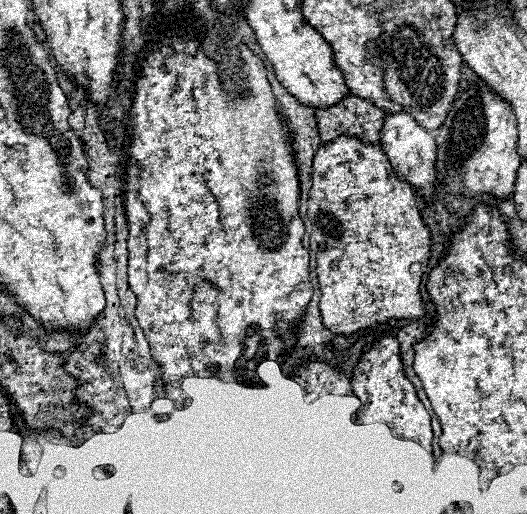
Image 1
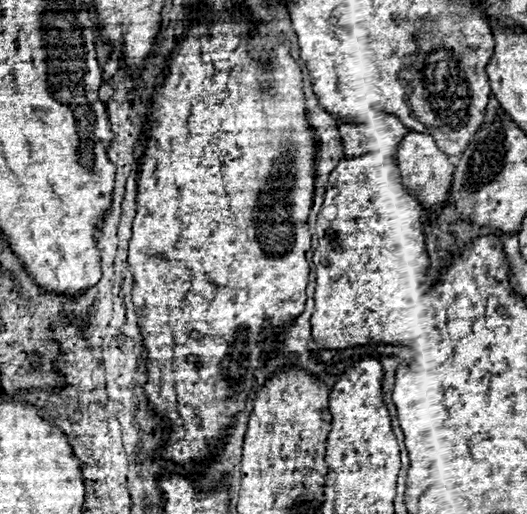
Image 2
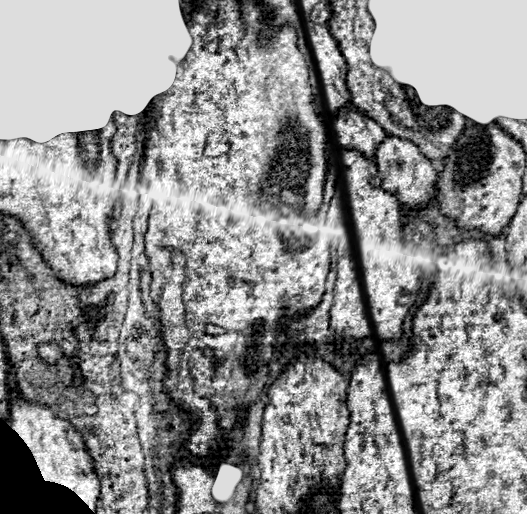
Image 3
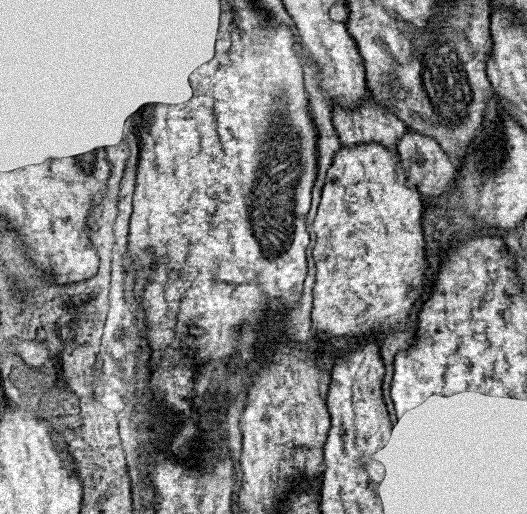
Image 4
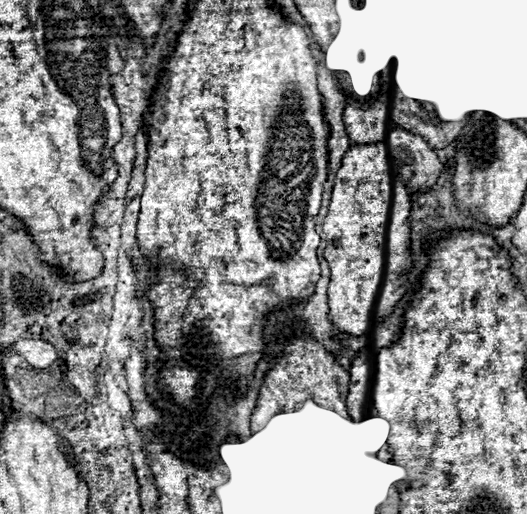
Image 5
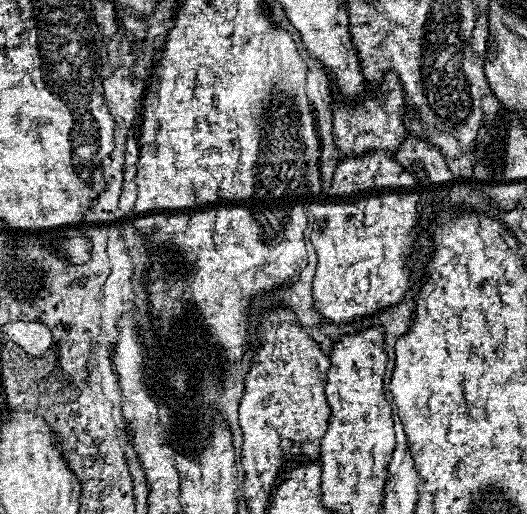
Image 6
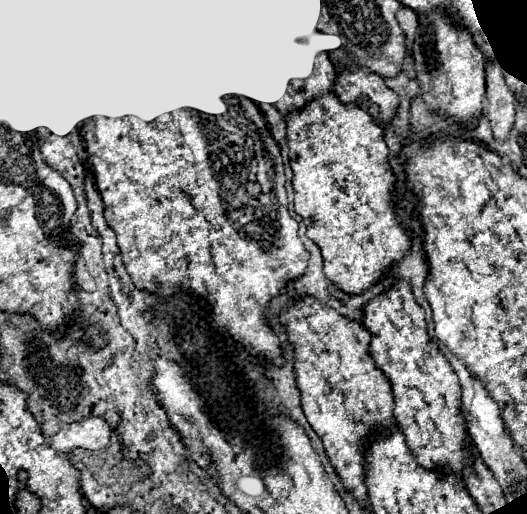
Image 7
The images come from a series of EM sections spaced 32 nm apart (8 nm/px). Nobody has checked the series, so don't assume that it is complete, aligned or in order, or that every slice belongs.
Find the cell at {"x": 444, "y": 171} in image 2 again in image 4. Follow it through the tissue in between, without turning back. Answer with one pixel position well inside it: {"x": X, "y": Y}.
{"x": 428, "y": 168}

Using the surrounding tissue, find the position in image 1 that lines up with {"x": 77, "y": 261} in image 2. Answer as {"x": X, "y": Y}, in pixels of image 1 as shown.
{"x": 79, "y": 290}

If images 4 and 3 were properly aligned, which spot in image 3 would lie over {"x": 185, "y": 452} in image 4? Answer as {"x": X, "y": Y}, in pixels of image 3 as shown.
{"x": 204, "y": 450}

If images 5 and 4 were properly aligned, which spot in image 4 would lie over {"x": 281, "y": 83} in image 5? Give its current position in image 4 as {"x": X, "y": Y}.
{"x": 269, "y": 82}

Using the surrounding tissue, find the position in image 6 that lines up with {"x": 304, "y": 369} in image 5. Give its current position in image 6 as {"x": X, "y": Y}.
{"x": 287, "y": 361}

